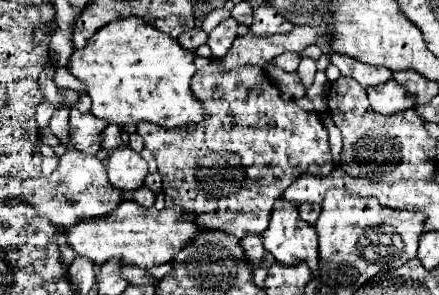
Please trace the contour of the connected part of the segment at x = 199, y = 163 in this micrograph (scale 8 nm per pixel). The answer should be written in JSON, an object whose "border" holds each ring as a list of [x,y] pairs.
{"border":[[[211,62],[195,72],[191,88],[195,90],[197,100],[203,100],[203,122],[195,126],[183,126],[183,130],[167,130],[151,122],[137,124],[137,132],[143,136],[145,148],[149,148],[155,156],[157,168],[163,174],[167,206],[181,204],[189,208],[197,198],[203,198],[207,204],[215,206],[213,212],[219,210],[217,228],[231,232],[237,238],[245,238],[247,234],[263,234],[263,230],[267,230],[273,202],[283,194],[285,188],[291,186],[297,176],[309,170],[313,176],[321,178],[333,170],[327,128],[321,124],[319,116],[299,108],[293,100],[283,100],[263,68],[237,68],[235,72],[219,72],[219,64]]]}

